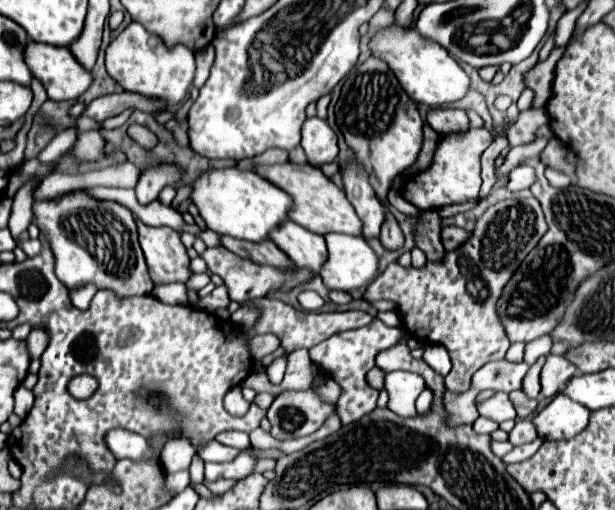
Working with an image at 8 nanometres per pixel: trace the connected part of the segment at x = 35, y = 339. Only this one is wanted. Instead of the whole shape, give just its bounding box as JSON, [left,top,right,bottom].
[27,328,47,360]

